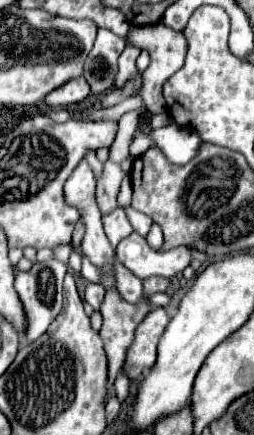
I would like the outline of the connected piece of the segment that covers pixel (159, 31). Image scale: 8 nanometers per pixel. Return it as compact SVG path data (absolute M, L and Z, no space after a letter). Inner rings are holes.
M162 23L152 25L152 27L130 27L126 41L138 49L148 49L150 57L152 57L152 65L142 74L143 86L140 95L144 97L148 111L150 113L164 113L166 111L166 103L162 97L162 85L166 83L164 79L172 77L182 65L184 65L184 57L186 57L186 37L180 31L174 31Z

